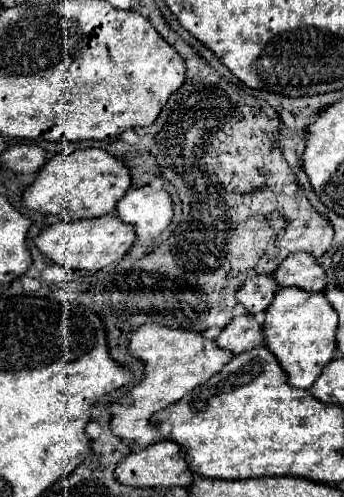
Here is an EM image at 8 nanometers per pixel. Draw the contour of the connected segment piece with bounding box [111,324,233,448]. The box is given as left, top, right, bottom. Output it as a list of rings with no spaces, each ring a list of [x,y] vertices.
[[[145,324],[135,330],[129,350],[145,362],[145,378],[129,392],[133,398],[133,406],[127,408],[117,402],[111,406],[111,430],[123,440],[135,440],[135,444],[139,444],[141,448],[159,440],[159,428],[151,422],[151,416],[155,412],[177,402],[195,386],[207,382],[233,358],[229,350],[223,350],[221,346],[217,346],[215,340],[205,338],[201,332],[167,328],[157,324]]]

